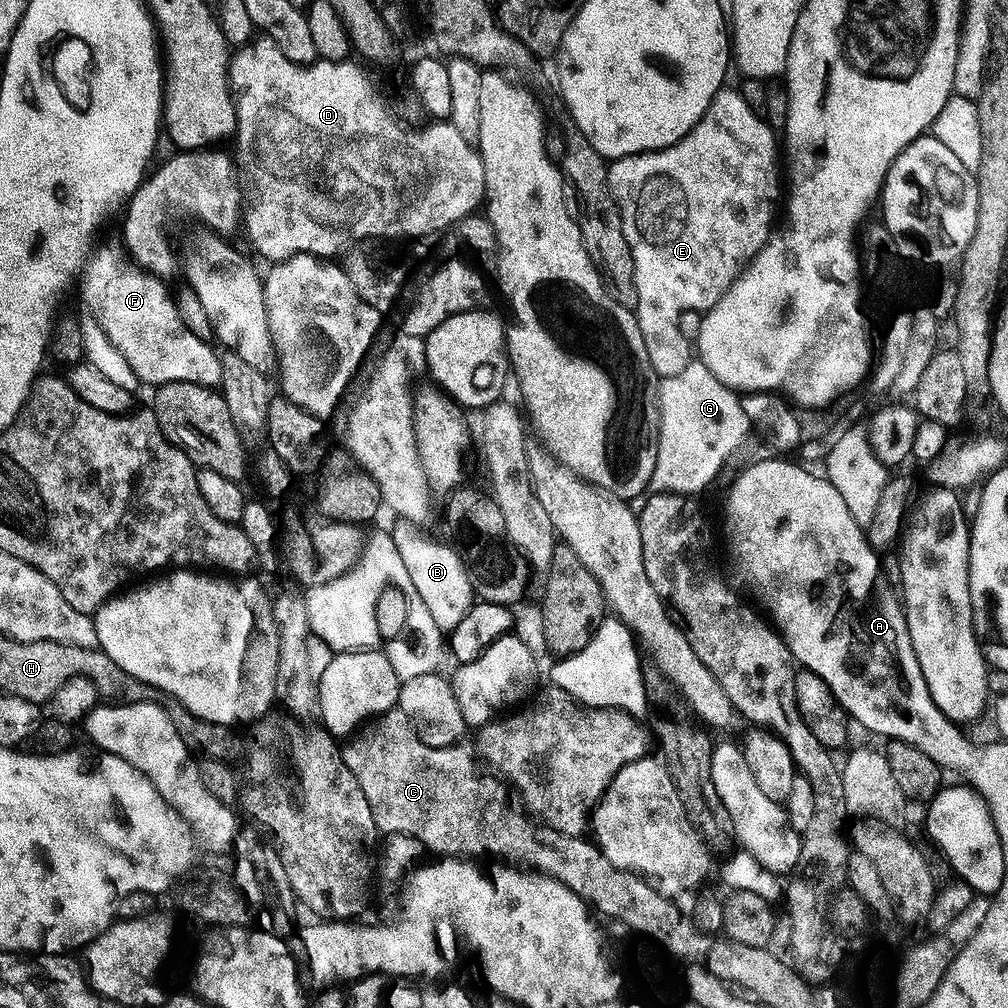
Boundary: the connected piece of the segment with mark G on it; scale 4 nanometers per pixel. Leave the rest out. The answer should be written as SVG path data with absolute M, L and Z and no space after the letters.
M694 362L690 366L686 366L686 370L682 370L682 374L674 374L674 378L664 380L660 384L660 445L658 446L658 466L654 466L654 478L650 478L650 486L648 492L654 496L670 495L683 496L685 498L696 498L699 492L704 492L735 460L740 460L743 456L752 456L756 452L756 444L758 445L758 437L752 431L752 423L750 418L746 418L746 412L741 399L737 393L733 392L722 382L718 382L718 378L714 378L714 374L710 374L710 370L706 370L706 366L699 362Z

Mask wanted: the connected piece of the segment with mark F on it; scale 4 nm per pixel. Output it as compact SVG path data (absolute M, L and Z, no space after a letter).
M120 246L95 249L79 285L85 306L92 311L89 312L91 319L96 320L106 337L126 358L141 385L197 384L219 389L223 382L223 366L213 345L202 338L194 338L194 334L186 330L173 293L168 293L165 283L129 260L127 251Z

